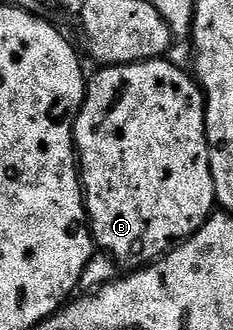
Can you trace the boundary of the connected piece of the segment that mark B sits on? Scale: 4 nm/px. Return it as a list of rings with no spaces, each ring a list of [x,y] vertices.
[[[160,58],[157,60],[142,60],[136,64],[117,64],[114,66],[103,66],[98,69],[99,73],[95,77],[90,77],[87,80],[87,94],[83,97],[83,105],[79,111],[79,117],[75,120],[75,151],[77,153],[77,163],[79,165],[79,174],[83,181],[83,198],[87,206],[87,222],[91,230],[91,237],[95,239],[96,245],[100,249],[103,248],[108,257],[114,260],[116,265],[123,270],[138,270],[164,256],[171,251],[172,248],[177,244],[183,243],[189,237],[194,234],[194,232],[199,229],[199,227],[205,223],[216,211],[217,205],[215,203],[215,191],[213,190],[213,174],[209,170],[209,150],[207,149],[207,139],[205,138],[205,114],[203,113],[203,89],[199,87],[198,83],[190,75],[187,76],[178,68],[175,64],[170,64],[170,59]]]

